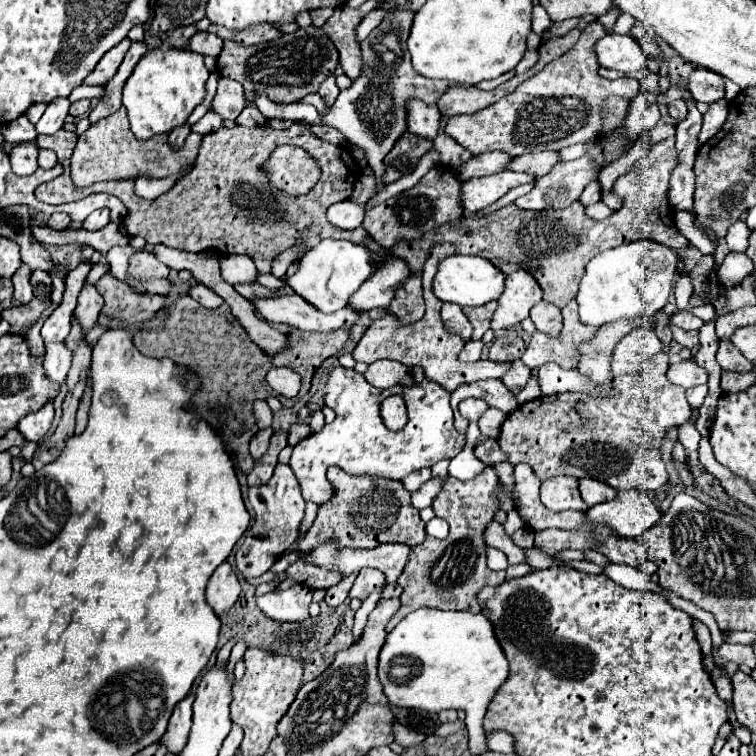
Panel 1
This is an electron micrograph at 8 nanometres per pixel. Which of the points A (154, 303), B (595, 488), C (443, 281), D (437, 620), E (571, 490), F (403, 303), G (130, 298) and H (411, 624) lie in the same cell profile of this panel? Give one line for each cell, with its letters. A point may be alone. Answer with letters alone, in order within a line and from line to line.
A G
B
C
D H
E
F

